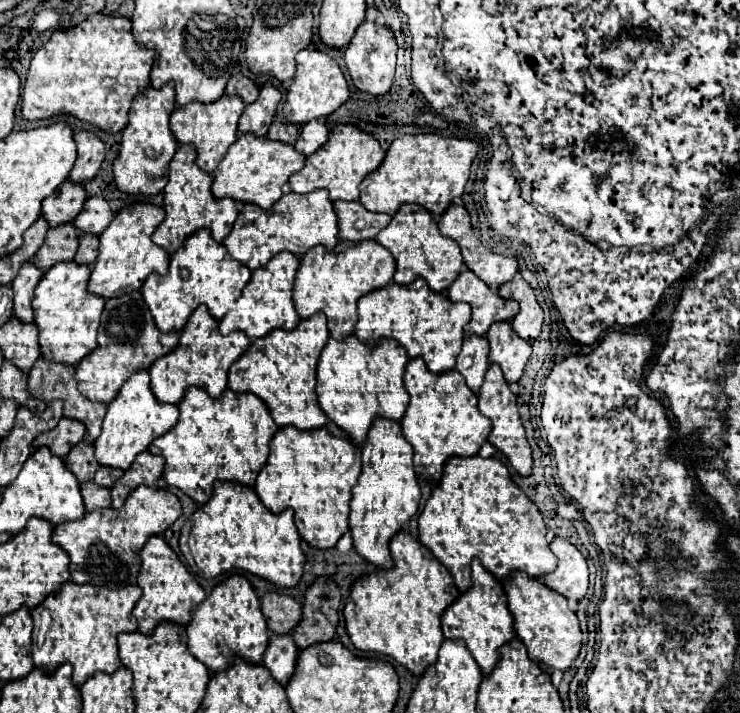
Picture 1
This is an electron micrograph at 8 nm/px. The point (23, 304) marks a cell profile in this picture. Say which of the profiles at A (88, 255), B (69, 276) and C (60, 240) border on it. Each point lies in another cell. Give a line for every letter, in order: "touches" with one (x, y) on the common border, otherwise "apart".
A: apart
B: touches (33, 297)
C: touches (37, 266)

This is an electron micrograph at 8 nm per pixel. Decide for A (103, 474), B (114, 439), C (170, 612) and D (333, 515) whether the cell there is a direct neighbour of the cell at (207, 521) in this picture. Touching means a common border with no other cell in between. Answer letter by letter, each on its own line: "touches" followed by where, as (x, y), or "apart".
A: apart
B: apart
C: touches (189, 570)
D: touches (278, 512)

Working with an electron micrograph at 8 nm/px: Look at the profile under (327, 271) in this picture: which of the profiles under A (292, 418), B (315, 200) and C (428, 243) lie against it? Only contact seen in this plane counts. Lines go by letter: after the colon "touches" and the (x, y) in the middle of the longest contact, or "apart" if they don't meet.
A: touches (322, 314)
B: touches (322, 246)
C: touches (390, 254)

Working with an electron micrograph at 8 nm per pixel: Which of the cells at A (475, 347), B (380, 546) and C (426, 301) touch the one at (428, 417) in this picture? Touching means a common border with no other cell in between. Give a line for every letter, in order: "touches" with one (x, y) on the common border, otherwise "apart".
A: touches (465, 381)
B: touches (412, 451)
C: touches (427, 366)

